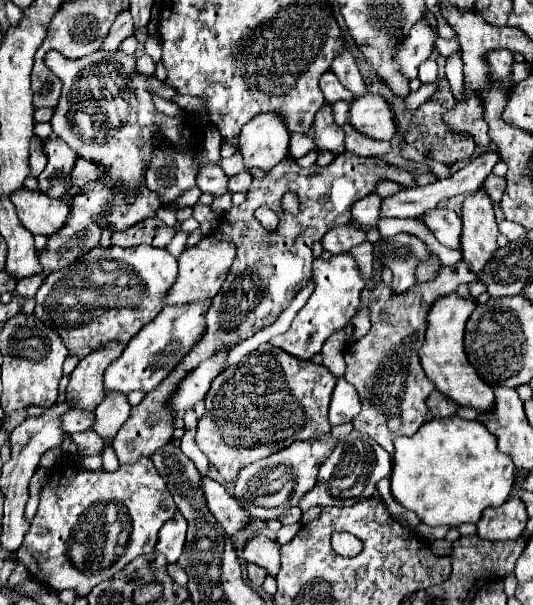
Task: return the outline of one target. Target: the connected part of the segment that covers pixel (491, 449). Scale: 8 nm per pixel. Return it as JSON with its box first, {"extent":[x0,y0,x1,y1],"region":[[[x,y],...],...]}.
{"extent":[391,418,515,526],"region":[[[433,418],[413,436],[395,440],[391,494],[427,526],[477,522],[489,506],[503,504],[515,484],[515,466],[497,450],[497,438],[479,420]]]}

